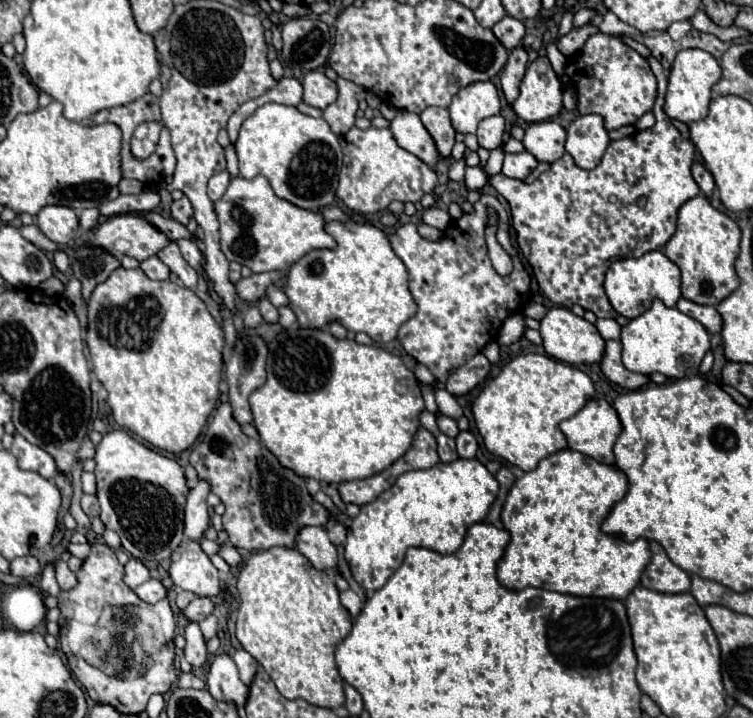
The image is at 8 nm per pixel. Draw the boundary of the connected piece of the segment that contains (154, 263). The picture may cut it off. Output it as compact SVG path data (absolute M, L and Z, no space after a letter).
M149 257L141 261L141 269L149 279L155 279L155 281L169 279L169 267L159 257Z

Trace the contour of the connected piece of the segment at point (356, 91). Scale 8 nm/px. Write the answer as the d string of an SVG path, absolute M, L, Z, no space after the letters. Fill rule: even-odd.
M341 77L337 79L337 87L339 87L339 97L337 97L335 105L329 105L323 111L323 119L329 123L329 127L335 135L345 135L355 125L357 95L359 95L359 99L365 97L365 89L361 89L359 85L353 85L351 81L345 81Z

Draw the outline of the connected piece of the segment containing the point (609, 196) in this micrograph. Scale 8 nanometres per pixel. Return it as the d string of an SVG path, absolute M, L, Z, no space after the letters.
M649 57L647 61L659 81L659 95L653 109L657 121L651 129L637 131L619 141L611 141L601 163L591 171L577 167L569 153L565 153L531 185L501 177L501 173L491 179L491 185L507 199L511 207L511 223L517 233L519 249L531 265L543 295L563 307L581 305L583 309L593 311L597 317L617 317L603 291L605 269L617 259L625 259L629 255L641 257L647 251L661 249L675 233L679 207L699 195L699 187L691 177L695 145L689 139L681 139L681 133L663 113L667 75L655 57Z

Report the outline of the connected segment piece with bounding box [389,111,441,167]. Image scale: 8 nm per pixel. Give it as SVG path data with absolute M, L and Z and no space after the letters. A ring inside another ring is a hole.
M397 111L395 119L391 119L389 129L399 147L413 153L429 167L433 167L441 159L441 157L437 157L437 147L433 145L433 139L429 137L427 129L423 127L419 115L409 113L409 111Z

